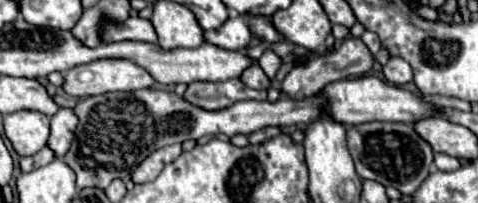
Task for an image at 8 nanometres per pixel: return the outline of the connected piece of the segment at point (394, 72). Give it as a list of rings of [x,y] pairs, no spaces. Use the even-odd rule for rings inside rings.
[[[389,58],[389,62],[383,66],[383,76],[387,78],[387,82],[391,82],[395,86],[405,86],[405,84],[413,82],[411,66],[401,58]]]

